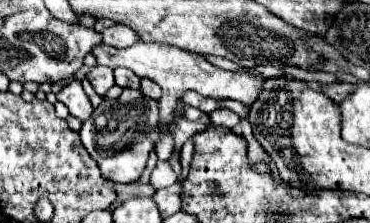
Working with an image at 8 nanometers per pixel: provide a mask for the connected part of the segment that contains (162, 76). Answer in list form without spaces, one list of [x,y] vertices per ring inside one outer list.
[[[139,41],[127,49],[117,49],[117,47],[109,47],[109,45],[101,43],[101,45],[93,47],[91,53],[95,55],[97,65],[105,65],[111,69],[127,67],[137,77],[147,77],[147,79],[155,81],[163,89],[163,97],[159,101],[161,123],[165,123],[165,119],[169,119],[169,115],[173,115],[173,107],[177,105],[177,99],[181,99],[185,91],[199,91],[203,97],[235,99],[245,105],[251,105],[257,99],[257,95],[261,93],[261,85],[265,81],[263,75],[253,75],[249,69],[223,71],[223,69],[211,65],[203,55],[181,51],[177,47],[167,47],[167,45],[159,45],[159,43]]]

